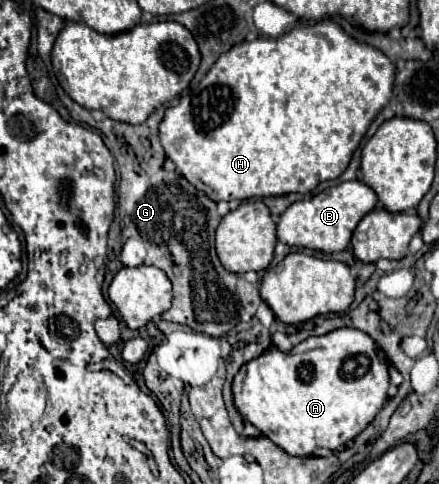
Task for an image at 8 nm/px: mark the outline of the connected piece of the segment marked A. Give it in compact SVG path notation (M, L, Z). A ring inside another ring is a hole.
M338 328L338 330L332 330L330 334L324 334L324 336L310 336L306 338L304 342L300 342L298 346L294 346L290 352L280 352L276 348L272 350L266 350L264 354L260 354L258 358L246 362L238 374L234 376L234 382L232 382L232 396L234 396L234 404L238 408L238 412L242 414L242 418L246 422L250 422L252 426L256 426L266 438L270 438L278 448L282 448L286 454L290 456L312 456L316 448L330 448L330 450L336 450L338 446L354 440L372 420L374 416L378 414L378 410L388 402L388 388L390 388L390 378L388 378L388 362L380 356L378 352L378 346L374 344L374 340L364 334L362 330L356 330L356 328Z

